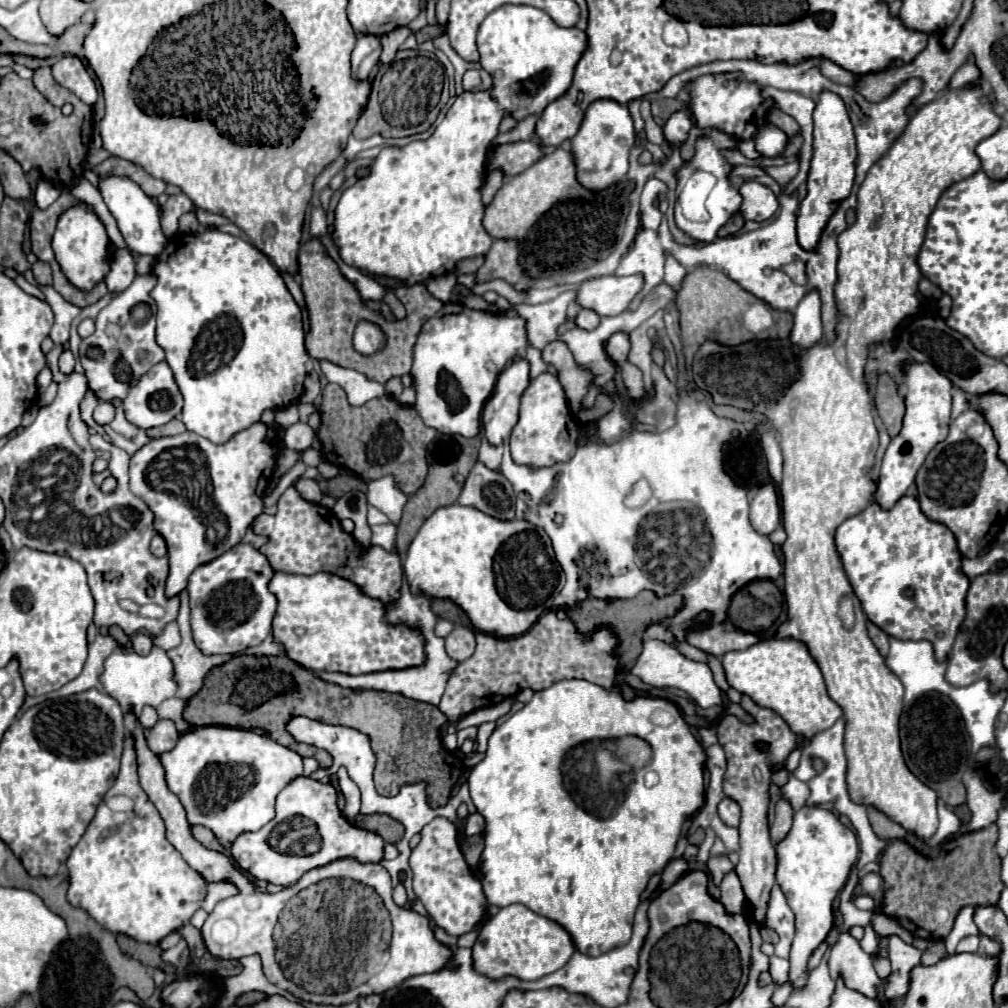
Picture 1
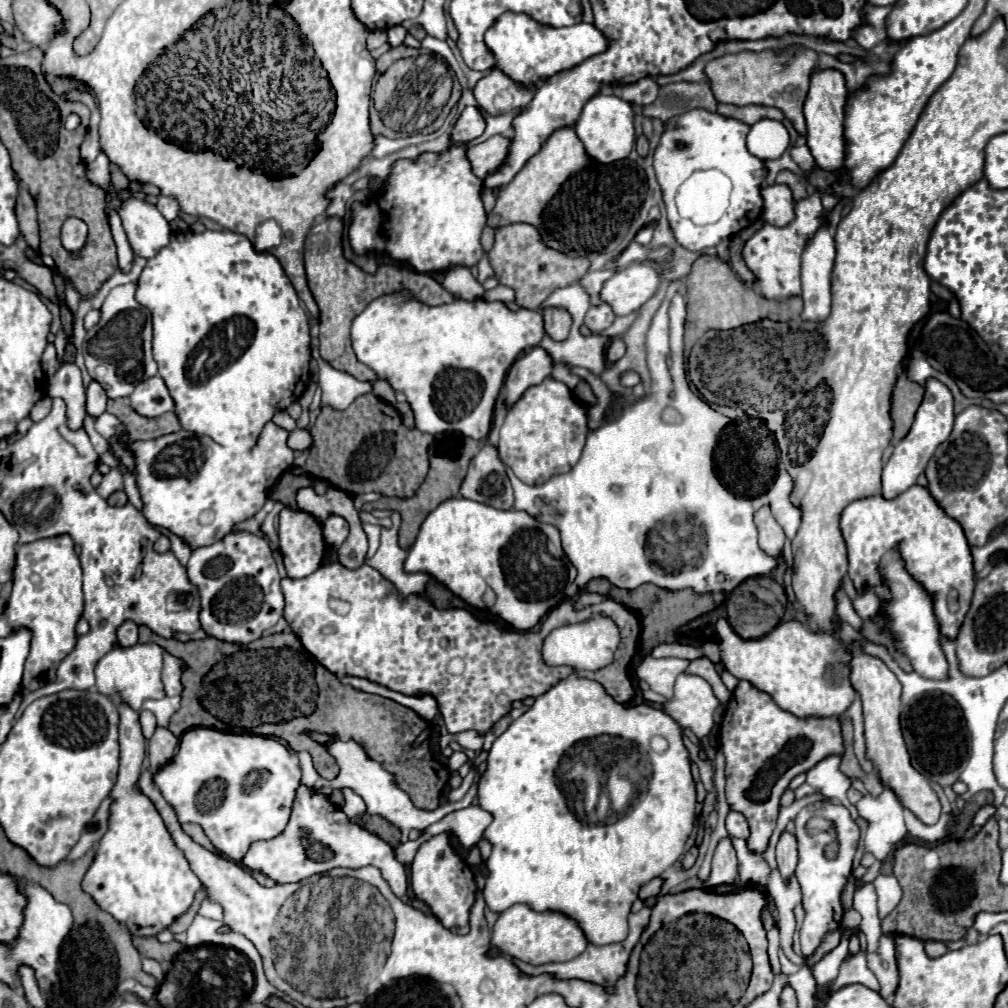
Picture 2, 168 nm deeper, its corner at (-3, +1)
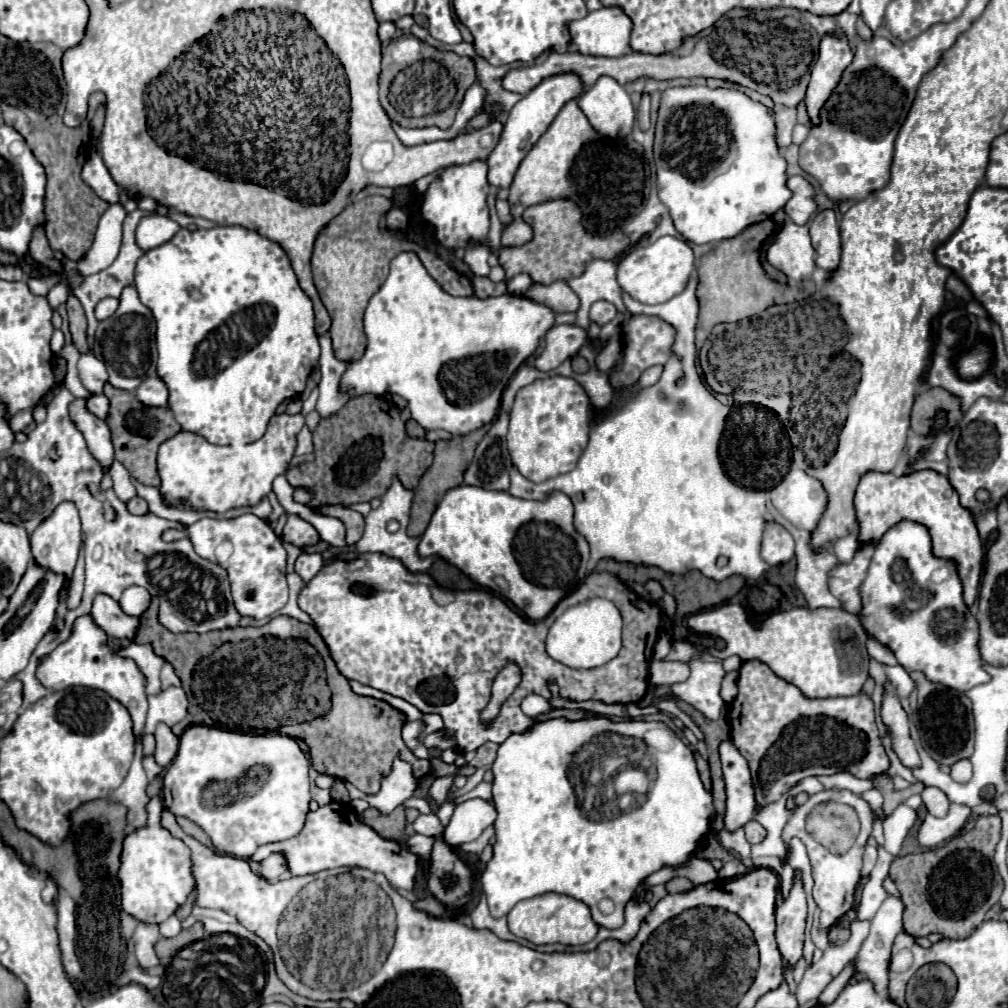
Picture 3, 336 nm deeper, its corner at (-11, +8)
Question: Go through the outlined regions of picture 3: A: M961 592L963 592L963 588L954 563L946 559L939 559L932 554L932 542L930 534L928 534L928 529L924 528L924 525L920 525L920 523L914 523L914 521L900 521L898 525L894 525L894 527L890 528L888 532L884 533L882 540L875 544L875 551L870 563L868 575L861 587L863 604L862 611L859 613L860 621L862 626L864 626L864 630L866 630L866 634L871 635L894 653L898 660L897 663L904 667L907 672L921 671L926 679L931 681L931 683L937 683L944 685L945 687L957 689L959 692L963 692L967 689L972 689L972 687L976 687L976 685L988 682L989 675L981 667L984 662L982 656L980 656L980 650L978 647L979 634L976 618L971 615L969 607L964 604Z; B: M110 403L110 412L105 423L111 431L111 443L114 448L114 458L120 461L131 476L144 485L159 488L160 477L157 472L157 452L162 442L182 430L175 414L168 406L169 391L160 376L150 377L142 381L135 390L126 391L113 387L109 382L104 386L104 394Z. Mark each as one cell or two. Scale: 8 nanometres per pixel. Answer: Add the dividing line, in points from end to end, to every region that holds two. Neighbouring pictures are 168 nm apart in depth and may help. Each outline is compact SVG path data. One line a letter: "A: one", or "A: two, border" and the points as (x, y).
A: one
B: two, border (135, 392), (134, 394), (145, 405), (167, 406)

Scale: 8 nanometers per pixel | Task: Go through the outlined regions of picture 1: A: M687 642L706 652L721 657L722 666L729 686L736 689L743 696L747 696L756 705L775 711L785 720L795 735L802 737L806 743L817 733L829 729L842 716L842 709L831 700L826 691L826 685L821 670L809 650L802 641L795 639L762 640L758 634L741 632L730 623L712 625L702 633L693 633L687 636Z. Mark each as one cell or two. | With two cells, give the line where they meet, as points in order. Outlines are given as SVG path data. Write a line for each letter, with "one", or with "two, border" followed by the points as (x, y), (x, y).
A: two, border (762, 640), (742, 650), (730, 650), (721, 657)

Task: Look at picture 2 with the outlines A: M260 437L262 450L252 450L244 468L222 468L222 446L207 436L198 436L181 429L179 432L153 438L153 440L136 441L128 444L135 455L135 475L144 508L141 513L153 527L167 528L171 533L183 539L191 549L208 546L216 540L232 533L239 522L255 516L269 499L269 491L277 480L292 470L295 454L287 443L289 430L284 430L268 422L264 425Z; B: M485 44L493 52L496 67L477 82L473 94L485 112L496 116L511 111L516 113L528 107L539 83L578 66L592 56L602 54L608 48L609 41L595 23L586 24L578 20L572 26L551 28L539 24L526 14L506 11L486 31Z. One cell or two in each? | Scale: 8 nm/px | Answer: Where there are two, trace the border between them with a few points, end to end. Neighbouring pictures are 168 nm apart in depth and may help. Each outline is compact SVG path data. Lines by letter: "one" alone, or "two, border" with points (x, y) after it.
A: one
B: two, border (496, 67), (518, 82), (529, 82), (536, 85)

